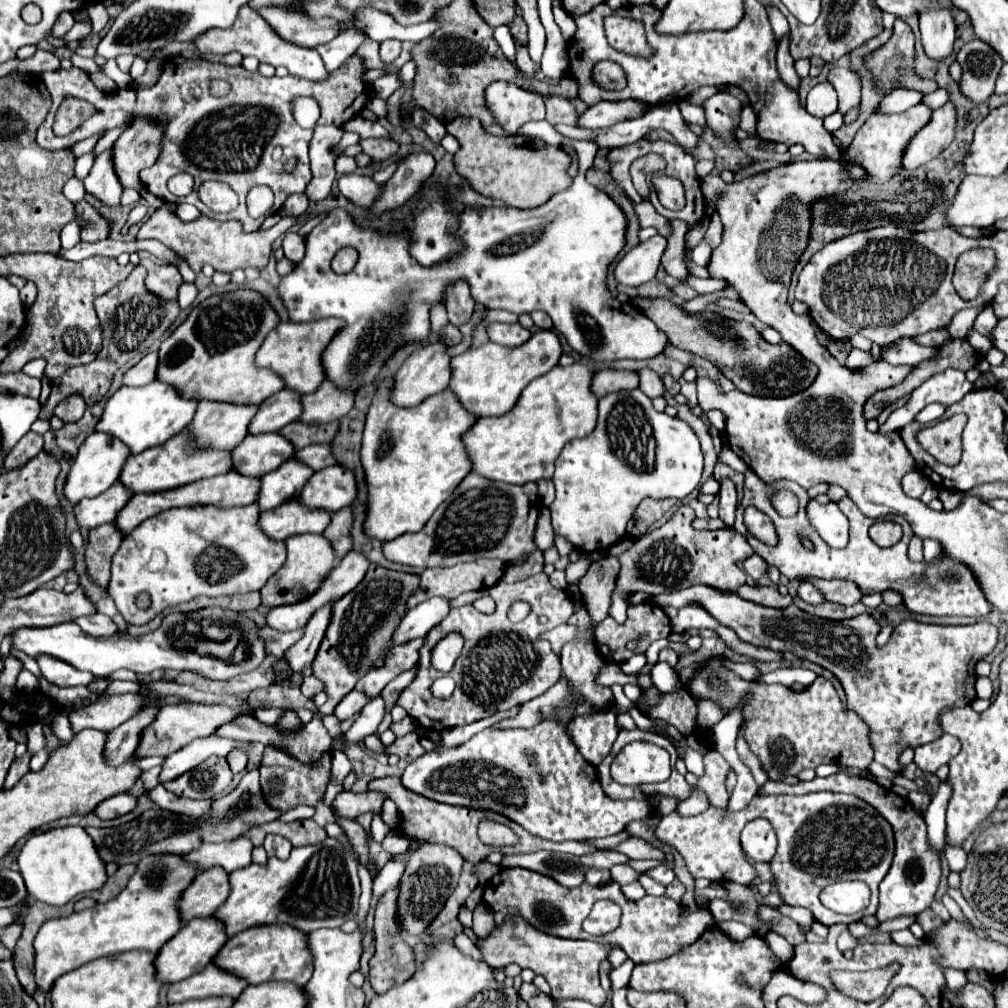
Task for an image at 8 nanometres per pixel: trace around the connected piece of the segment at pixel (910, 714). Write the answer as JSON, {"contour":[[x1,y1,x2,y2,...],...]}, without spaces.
{"contour":[[704,585,658,595,652,603,660,607,672,605,676,609,698,603,742,641,776,651,792,651,800,659,814,661,832,671,846,691,848,709,856,711,870,725,874,759,892,771,902,769,898,757,906,747,918,747,942,735,938,725,940,709,962,707,974,701,974,665,984,659,998,641,996,627,986,621,962,627,940,627,910,619,894,629,884,647,876,647,874,639,880,625,868,613,844,621,830,621,810,615,796,605,772,609,744,601,736,593,722,593]]}

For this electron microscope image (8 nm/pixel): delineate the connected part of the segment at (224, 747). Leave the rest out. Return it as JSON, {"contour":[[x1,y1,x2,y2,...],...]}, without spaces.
{"contour":[[202,737,192,741,190,745,182,747,180,751,172,753,170,757,164,759,162,763,162,771,160,771,160,783,168,783,176,777,180,777,182,773,194,769,196,765,200,765,204,759,218,755,218,757,226,757,232,749,248,749,248,743,240,743,240,741,232,741,232,739,222,739,222,737]]}

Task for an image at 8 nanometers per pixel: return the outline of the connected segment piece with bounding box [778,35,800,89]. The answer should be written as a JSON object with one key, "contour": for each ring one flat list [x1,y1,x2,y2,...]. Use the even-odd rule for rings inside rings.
{"contour":[[784,35,780,41,778,41,778,73,780,77,786,77,788,85,796,87,798,89,798,83,800,83,800,77,796,75,794,71,794,59,790,57,790,35]]}

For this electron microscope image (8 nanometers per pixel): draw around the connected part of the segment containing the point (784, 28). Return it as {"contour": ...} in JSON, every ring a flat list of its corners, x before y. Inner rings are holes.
{"contour":[[766,5,766,13,768,13,768,19,770,19,770,25,774,29,776,39,780,39,784,33,788,33,788,21,786,21,786,17,774,5,770,5,770,7]]}

